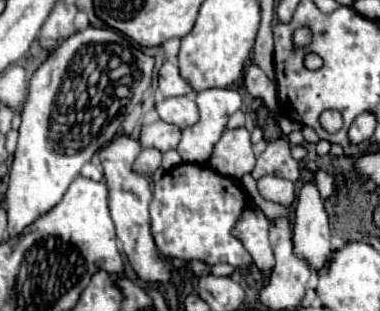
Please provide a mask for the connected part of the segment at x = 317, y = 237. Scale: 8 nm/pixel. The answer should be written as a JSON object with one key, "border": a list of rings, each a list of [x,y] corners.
{"border":[[[314,180],[304,184],[296,200],[294,250],[300,258],[306,258],[314,270],[322,268],[332,258],[328,212]]]}

